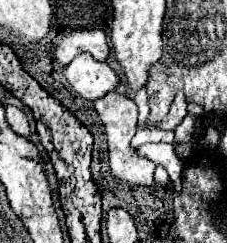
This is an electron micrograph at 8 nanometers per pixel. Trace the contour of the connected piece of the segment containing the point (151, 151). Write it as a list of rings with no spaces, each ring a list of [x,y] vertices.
[[[147,143],[138,147],[136,152],[140,156],[151,160],[156,165],[163,165],[168,172],[175,191],[180,193],[184,162],[178,158],[171,144]]]

